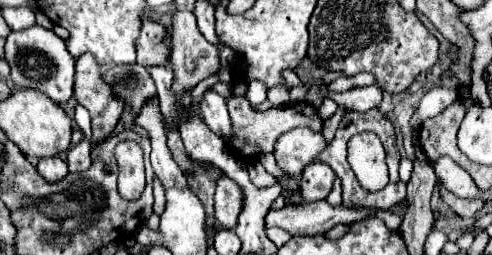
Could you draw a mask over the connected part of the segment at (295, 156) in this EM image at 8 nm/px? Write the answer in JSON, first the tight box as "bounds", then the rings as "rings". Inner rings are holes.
{"bounds":[275,128,325,176],"rings":[[[295,128],[295,130],[289,130],[285,136],[281,136],[275,144],[275,160],[277,160],[277,166],[291,174],[291,176],[299,176],[303,172],[303,168],[307,164],[311,164],[325,148],[325,138],[321,132],[313,132],[311,128]]]}

